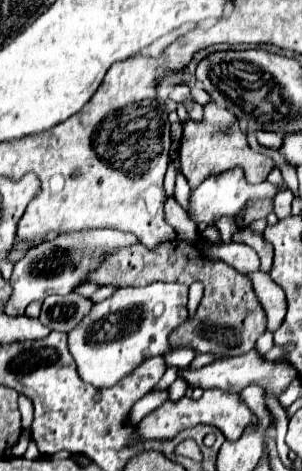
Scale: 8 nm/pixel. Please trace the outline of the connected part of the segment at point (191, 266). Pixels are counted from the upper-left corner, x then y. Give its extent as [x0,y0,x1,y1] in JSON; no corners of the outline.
[88,241,266,357]

